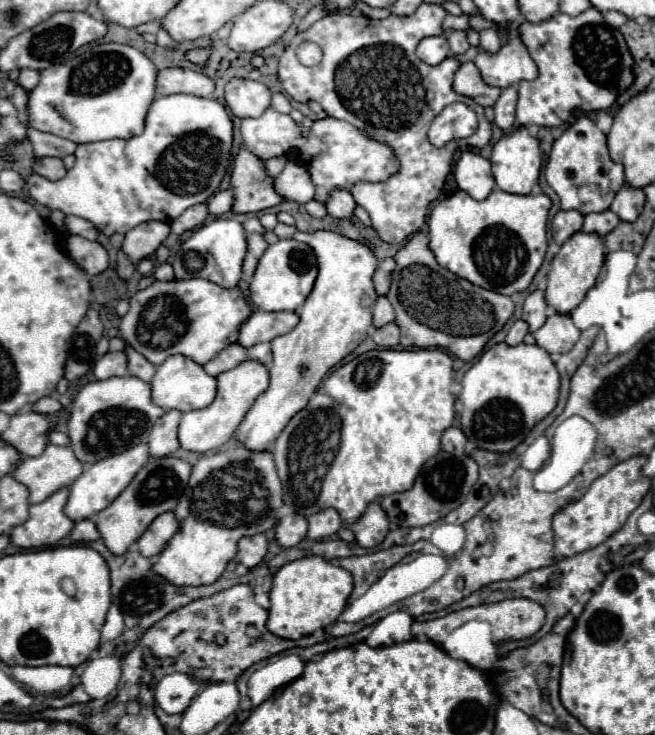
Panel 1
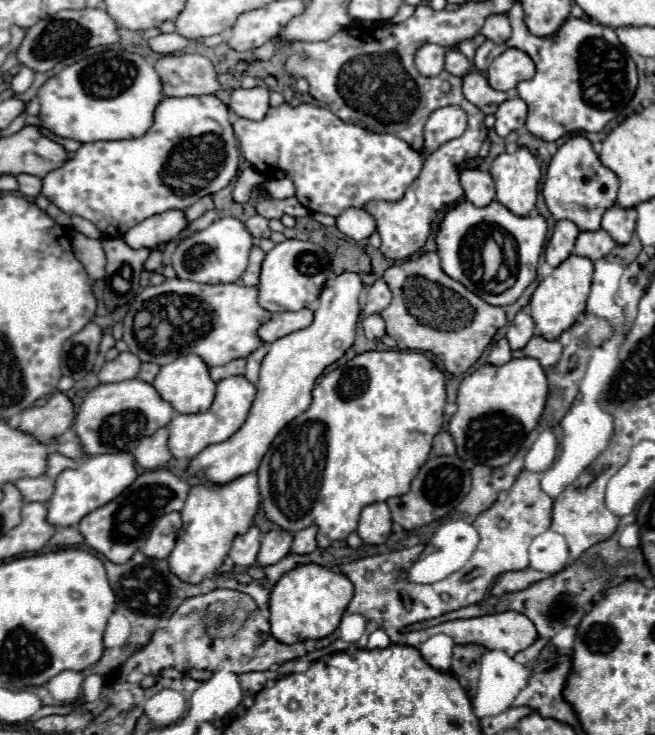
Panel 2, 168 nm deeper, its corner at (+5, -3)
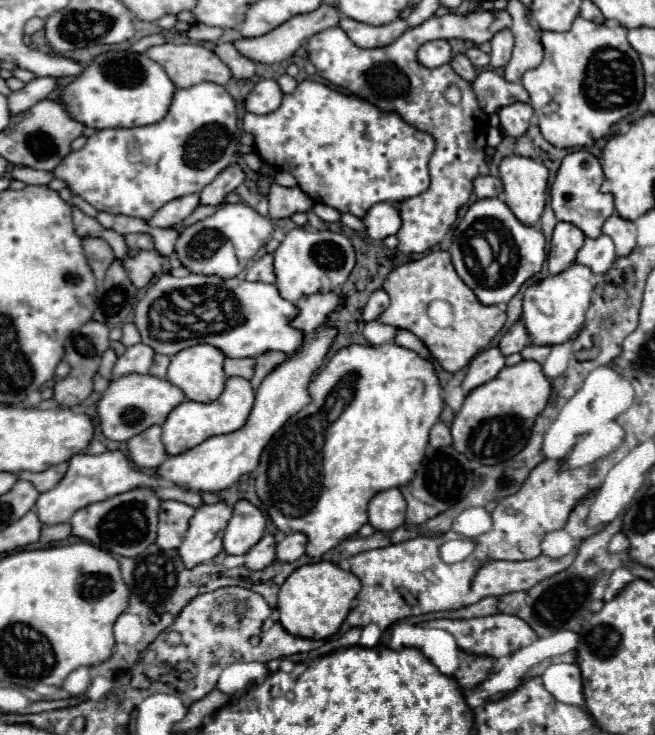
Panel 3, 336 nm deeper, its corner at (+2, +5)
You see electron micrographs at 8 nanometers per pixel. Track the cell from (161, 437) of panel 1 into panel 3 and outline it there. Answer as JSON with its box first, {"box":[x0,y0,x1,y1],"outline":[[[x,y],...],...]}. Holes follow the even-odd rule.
{"box":[127,426,169,468],"outline":[[[161,426],[147,428],[139,436],[131,438],[127,446],[129,446],[131,460],[141,468],[157,468],[169,458],[161,442]]]}

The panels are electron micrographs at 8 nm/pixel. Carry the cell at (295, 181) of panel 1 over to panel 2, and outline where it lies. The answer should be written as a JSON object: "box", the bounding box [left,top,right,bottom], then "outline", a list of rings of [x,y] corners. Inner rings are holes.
{"box":[266,178,296,200],"outline":[[[274,178],[268,182],[266,186],[266,192],[272,196],[272,198],[278,198],[278,200],[284,200],[284,198],[292,198],[296,188],[292,184],[290,178]]]}

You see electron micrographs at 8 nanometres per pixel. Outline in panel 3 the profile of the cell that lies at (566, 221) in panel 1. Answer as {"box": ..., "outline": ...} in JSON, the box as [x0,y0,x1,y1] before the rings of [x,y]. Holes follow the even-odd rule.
{"box":[547,222,585,274],"outline":[[[557,222],[553,238],[551,238],[551,248],[547,256],[549,272],[559,274],[565,268],[569,268],[575,262],[575,254],[581,248],[585,240],[585,234],[569,222]]]}

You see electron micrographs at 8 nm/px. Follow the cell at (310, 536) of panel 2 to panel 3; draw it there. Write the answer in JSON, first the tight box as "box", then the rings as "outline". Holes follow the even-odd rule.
{"box":[277,532,307,562],"outline":[[[293,532],[277,538],[277,560],[293,562],[305,554],[307,536],[303,532]]]}

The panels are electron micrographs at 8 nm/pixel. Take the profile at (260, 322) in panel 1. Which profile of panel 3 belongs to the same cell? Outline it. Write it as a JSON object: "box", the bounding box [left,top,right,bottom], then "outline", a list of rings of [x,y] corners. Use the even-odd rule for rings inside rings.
{"box":[289,292,341,332],"outline":[[[333,292],[303,296],[301,300],[295,302],[299,314],[289,324],[293,324],[293,328],[301,332],[315,332],[317,326],[321,326],[325,318],[339,306],[339,302],[341,302],[339,296],[335,296]]]}

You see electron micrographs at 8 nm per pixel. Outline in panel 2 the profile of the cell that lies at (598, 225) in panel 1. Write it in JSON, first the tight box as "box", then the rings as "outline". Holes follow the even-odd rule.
{"box":[574,230,616,262],"outline":[[[598,230],[598,232],[582,232],[576,240],[576,246],[574,246],[574,254],[576,256],[584,256],[592,262],[598,262],[602,258],[606,258],[612,248],[616,244],[610,240],[610,234],[604,232],[604,230]]]}

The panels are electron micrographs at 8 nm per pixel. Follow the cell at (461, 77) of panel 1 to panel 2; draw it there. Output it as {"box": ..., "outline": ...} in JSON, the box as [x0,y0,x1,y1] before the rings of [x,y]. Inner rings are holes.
{"box":[464,72,510,114],"outline":[[[470,72],[464,78],[464,96],[476,104],[484,114],[494,114],[496,108],[506,102],[510,96],[506,92],[494,90],[482,72]]]}

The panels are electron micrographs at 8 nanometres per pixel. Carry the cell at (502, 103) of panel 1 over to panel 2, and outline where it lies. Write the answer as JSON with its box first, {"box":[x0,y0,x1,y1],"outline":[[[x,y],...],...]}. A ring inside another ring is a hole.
{"box":[494,98,528,138],"outline":[[[510,98],[498,106],[494,116],[496,116],[496,124],[494,124],[496,134],[506,138],[510,132],[518,132],[524,126],[528,116],[528,106],[520,98]]]}

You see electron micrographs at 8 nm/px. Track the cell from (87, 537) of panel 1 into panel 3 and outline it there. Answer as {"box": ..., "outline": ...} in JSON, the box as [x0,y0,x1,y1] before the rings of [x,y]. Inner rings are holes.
{"box":[41,524,71,544],"outline":[[[55,524],[55,526],[45,526],[41,532],[41,542],[51,544],[51,542],[61,542],[71,536],[69,524]]]}

